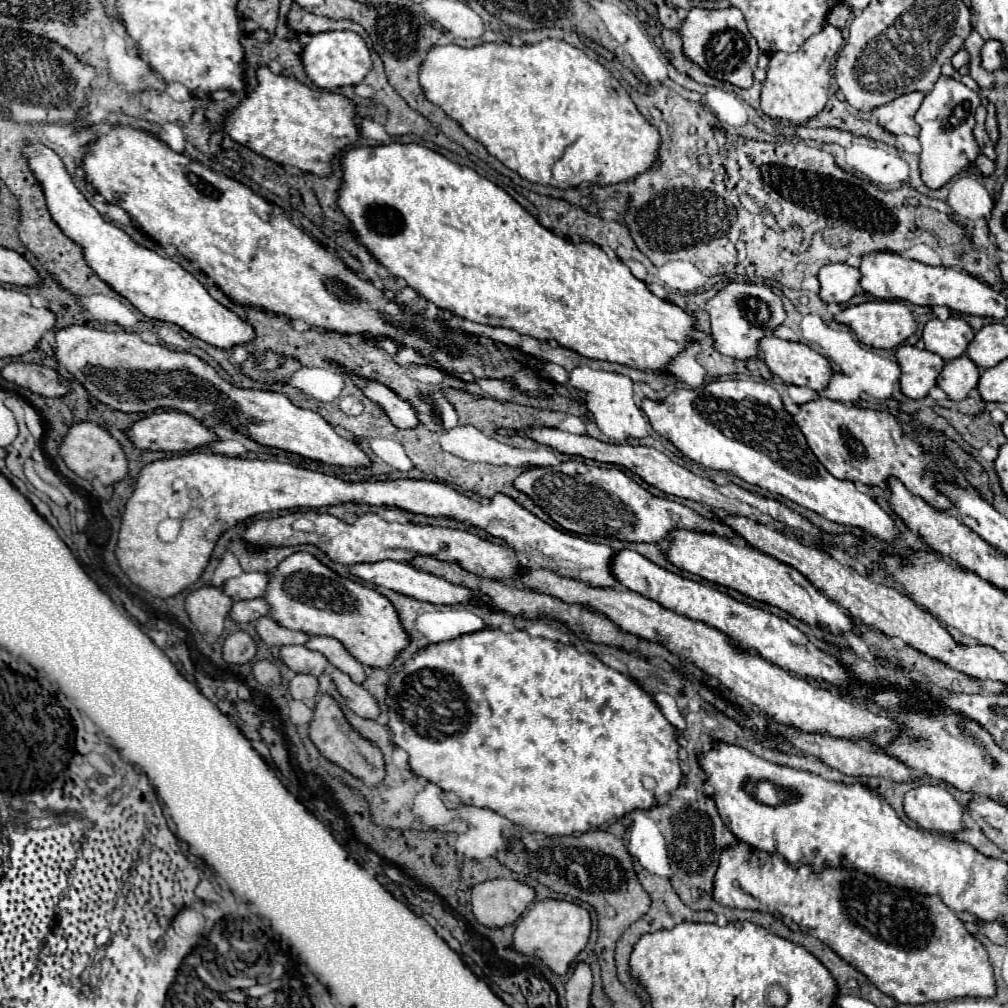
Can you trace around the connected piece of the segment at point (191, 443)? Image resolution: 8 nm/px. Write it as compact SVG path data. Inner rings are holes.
M162 410L162 412L154 412L142 420L138 420L136 424L132 424L128 428L128 438L132 440L134 448L138 450L150 450L150 452L190 452L198 446L210 444L216 440L216 436L196 418L192 418L190 414L178 412L178 410Z

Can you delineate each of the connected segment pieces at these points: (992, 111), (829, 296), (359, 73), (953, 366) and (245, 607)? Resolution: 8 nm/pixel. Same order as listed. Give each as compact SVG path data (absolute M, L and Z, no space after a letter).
M988 102L986 110L988 110L988 114L986 114L986 132L988 132L990 140L992 140L992 144L996 144L998 136L1000 136L1000 132L998 132L998 120L996 120L996 108L994 108L992 102Z
M828 264L822 266L818 272L818 282L820 282L820 298L824 302L836 302L836 304L846 304L860 282L860 270L852 268L848 264Z
M332 30L332 32L318 32L310 36L310 44L304 46L300 60L304 66L306 76L318 86L326 90L336 90L340 86L356 86L364 80L368 70L372 68L370 50L366 42L352 30Z
M960 356L942 368L936 386L942 388L950 400L964 400L968 392L976 388L978 378L978 366L968 356Z
M262 598L238 600L230 608L230 618L234 622L256 622L260 616L268 614L268 604Z

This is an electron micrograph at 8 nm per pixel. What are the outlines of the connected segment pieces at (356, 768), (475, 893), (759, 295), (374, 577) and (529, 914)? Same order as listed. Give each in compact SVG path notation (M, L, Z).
M328 694L318 696L308 736L314 742L314 746L318 748L318 752L326 760L330 760L332 764L344 768L354 778L362 780L366 786L376 786L376 784L380 784L384 780L384 758L382 758L382 752L374 744L370 744L368 740L364 740L360 734L356 734L352 730L352 726L348 724L346 716L342 714L342 710L338 708L338 704L334 702L332 696L328 696Z
M496 878L496 880L486 880L482 884L476 884L472 888L472 912L476 920L486 928L502 928L516 922L532 902L534 902L534 890L518 880Z
M746 282L726 284L714 298L706 302L706 314L710 318L710 336L714 342L714 350L738 360L756 358L758 340L770 336L770 332L778 328L786 318L782 302L774 292L770 292L766 286Z
M382 560L382 562L374 562L374 564L352 564L352 566L348 566L348 572L352 576L364 580L364 582L394 590L398 594L404 594L404 596L410 596L410 598L422 600L422 602L432 602L432 604L468 604L468 602L472 602L476 598L476 594L472 590L462 588L462 586L454 586L454 584L450 584L444 578L438 578L434 574L420 572L420 570L412 568L406 562Z
M542 900L532 904L514 930L514 950L524 956L534 956L552 972L566 974L570 962L584 950L590 938L590 914L586 908L566 900Z

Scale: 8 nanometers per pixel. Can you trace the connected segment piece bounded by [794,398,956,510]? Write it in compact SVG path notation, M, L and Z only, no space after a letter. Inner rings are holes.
M818 398L798 406L794 422L806 436L816 458L834 478L858 480L866 486L880 486L882 490L888 490L888 478L896 476L912 494L924 498L934 508L948 510L952 506L944 494L936 492L930 472L942 472L948 480L956 480L956 474L946 466L940 454L930 454L914 440L914 436L904 432L892 414L846 406L830 398Z

